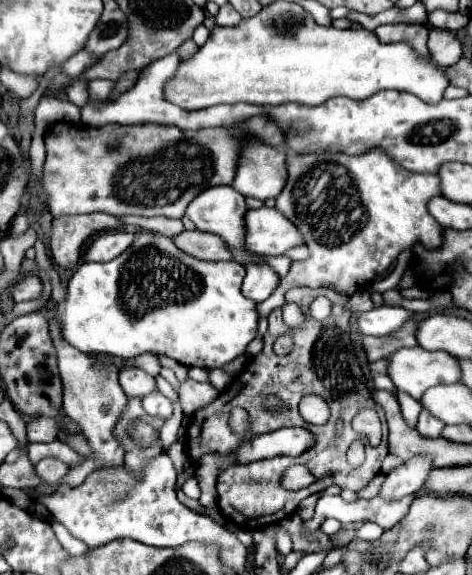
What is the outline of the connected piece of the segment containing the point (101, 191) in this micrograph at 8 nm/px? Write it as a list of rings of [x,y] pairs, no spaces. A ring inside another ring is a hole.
[[[62,119],[56,123],[50,123],[50,127],[44,133],[44,143],[46,143],[46,165],[44,165],[44,189],[50,197],[48,207],[50,213],[54,217],[62,217],[62,215],[76,215],[76,213],[108,213],[108,215],[140,215],[140,217],[172,217],[172,219],[182,219],[186,213],[186,207],[190,205],[190,201],[202,193],[202,189],[214,187],[214,185],[230,185],[234,179],[234,171],[236,171],[236,159],[238,159],[238,139],[232,135],[232,131],[224,129],[224,127],[216,127],[216,129],[200,129],[200,131],[186,131],[186,129],[178,129],[176,125],[152,125],[152,123],[136,123],[136,125],[106,125],[106,127],[80,127],[80,125],[72,125],[70,121]]]

